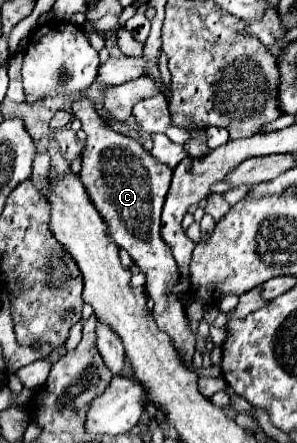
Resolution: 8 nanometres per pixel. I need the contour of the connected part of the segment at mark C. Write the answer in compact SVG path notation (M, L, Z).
M90 98L74 100L72 114L76 120L82 122L82 130L88 134L82 156L80 180L90 200L94 202L94 208L108 224L108 236L112 238L112 242L124 248L146 276L146 292L148 298L154 300L154 322L162 332L174 338L174 346L176 350L180 350L182 360L190 364L196 338L190 330L190 322L180 296L172 292L178 284L180 272L170 246L162 240L160 234L160 212L170 186L172 170L154 160L152 154L148 154L148 150L144 150L138 140L112 130L96 112Z

